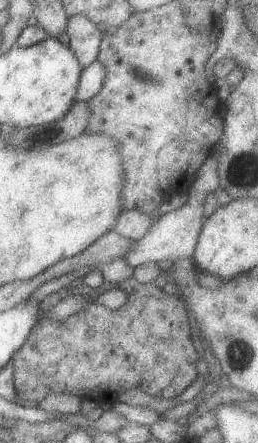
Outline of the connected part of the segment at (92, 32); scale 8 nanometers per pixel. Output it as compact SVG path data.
M71 16L65 33L70 40L69 49L74 53L80 68L86 68L96 60L102 34L92 21L83 16Z

